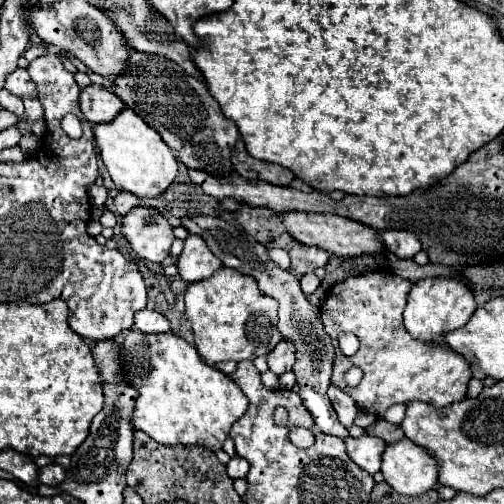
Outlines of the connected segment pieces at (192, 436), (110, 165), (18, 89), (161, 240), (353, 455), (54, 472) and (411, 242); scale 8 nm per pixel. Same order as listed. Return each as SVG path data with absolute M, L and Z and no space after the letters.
M130 329L124 339L118 337L118 343L122 343L120 355L126 363L126 381L132 387L138 387L138 399L134 403L134 415L132 415L132 427L136 431L144 431L160 445L200 445L210 451L222 449L222 443L228 437L230 427L242 417L248 409L248 399L242 393L236 383L228 379L222 371L214 371L208 367L202 357L198 355L196 347L184 341L182 337L174 333L156 333L146 335L138 329Z
M122 109L122 115L116 115L110 123L92 125L94 141L100 151L100 157L120 191L130 191L136 197L156 197L164 193L178 175L178 161L174 151L162 141L162 137L146 125L134 111Z
M16 69L14 73L10 73L10 75L6 77L4 89L8 89L10 93L14 93L14 95L18 95L18 97L38 95L38 91L36 91L36 87L34 87L34 81L30 79L30 75L28 75L26 69Z
M134 207L124 215L122 233L132 245L132 249L152 263L160 263L168 257L170 245L174 241L172 225L168 219L148 207Z
M362 435L362 437L348 437L346 441L346 451L350 459L370 475L380 471L380 461L382 461L382 451L386 449L386 443L380 437L372 435Z
M48 465L48 467L40 467L38 469L38 483L42 485L60 485L64 481L64 475L66 471L60 467L60 465Z
M382 231L382 243L386 251L398 259L412 259L420 249L420 241L410 231Z

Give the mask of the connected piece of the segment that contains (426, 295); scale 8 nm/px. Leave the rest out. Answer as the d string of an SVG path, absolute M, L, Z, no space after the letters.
M426 277L416 281L408 291L404 307L404 325L414 339L442 341L444 333L462 327L472 317L474 311L476 311L474 295L462 281L446 277Z

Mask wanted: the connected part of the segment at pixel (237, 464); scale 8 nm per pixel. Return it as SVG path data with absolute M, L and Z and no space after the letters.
M232 457L230 463L226 465L226 469L228 469L228 475L232 479L238 479L238 477L244 477L248 473L248 463L242 457Z

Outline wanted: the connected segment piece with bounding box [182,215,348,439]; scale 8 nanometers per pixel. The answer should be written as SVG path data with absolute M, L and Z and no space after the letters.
M190 215L190 217L182 217L182 227L188 233L198 233L206 245L210 247L210 251L226 265L236 269L238 273L246 273L252 275L260 287L262 293L274 297L280 303L278 309L278 329L282 333L284 339L294 341L296 345L296 363L292 367L300 391L298 395L302 397L304 405L308 405L306 409L312 413L316 427L322 433L328 435L336 435L340 439L348 437L346 427L342 427L332 411L330 399L326 395L326 389L330 385L330 375L332 375L332 363L334 363L334 345L332 339L326 335L324 327L322 327L322 319L320 319L320 309L310 305L306 295L300 289L298 277L290 271L284 271L280 267L274 267L274 263L268 259L266 255L266 247L260 245L256 239L252 239L250 235L246 235L244 231L236 231L230 229L230 223L220 219L220 217L212 217L212 215Z

